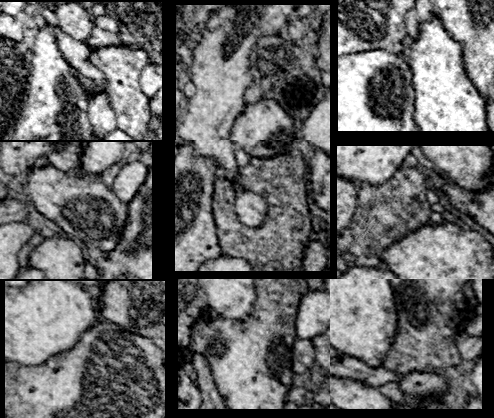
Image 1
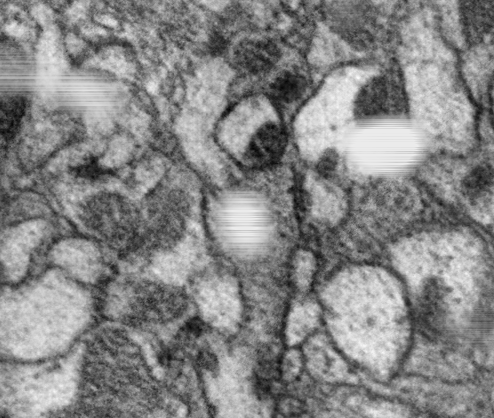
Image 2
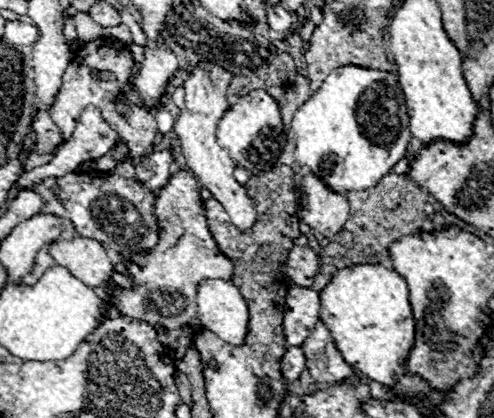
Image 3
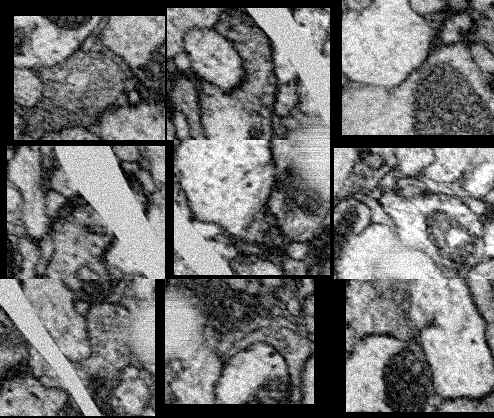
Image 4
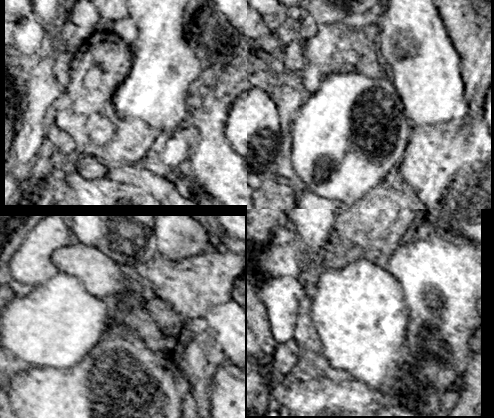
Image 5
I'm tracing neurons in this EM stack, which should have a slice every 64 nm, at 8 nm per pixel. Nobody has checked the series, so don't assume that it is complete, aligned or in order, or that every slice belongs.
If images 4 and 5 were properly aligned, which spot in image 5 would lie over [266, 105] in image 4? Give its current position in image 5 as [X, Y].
[264, 364]

